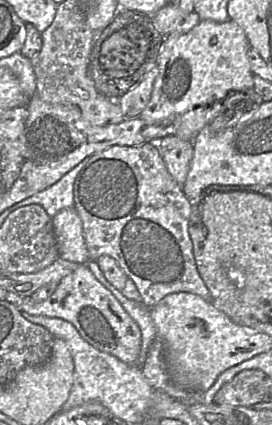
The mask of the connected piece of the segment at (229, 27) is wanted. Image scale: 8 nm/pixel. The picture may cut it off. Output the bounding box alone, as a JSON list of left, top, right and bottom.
[139,19,253,141]

